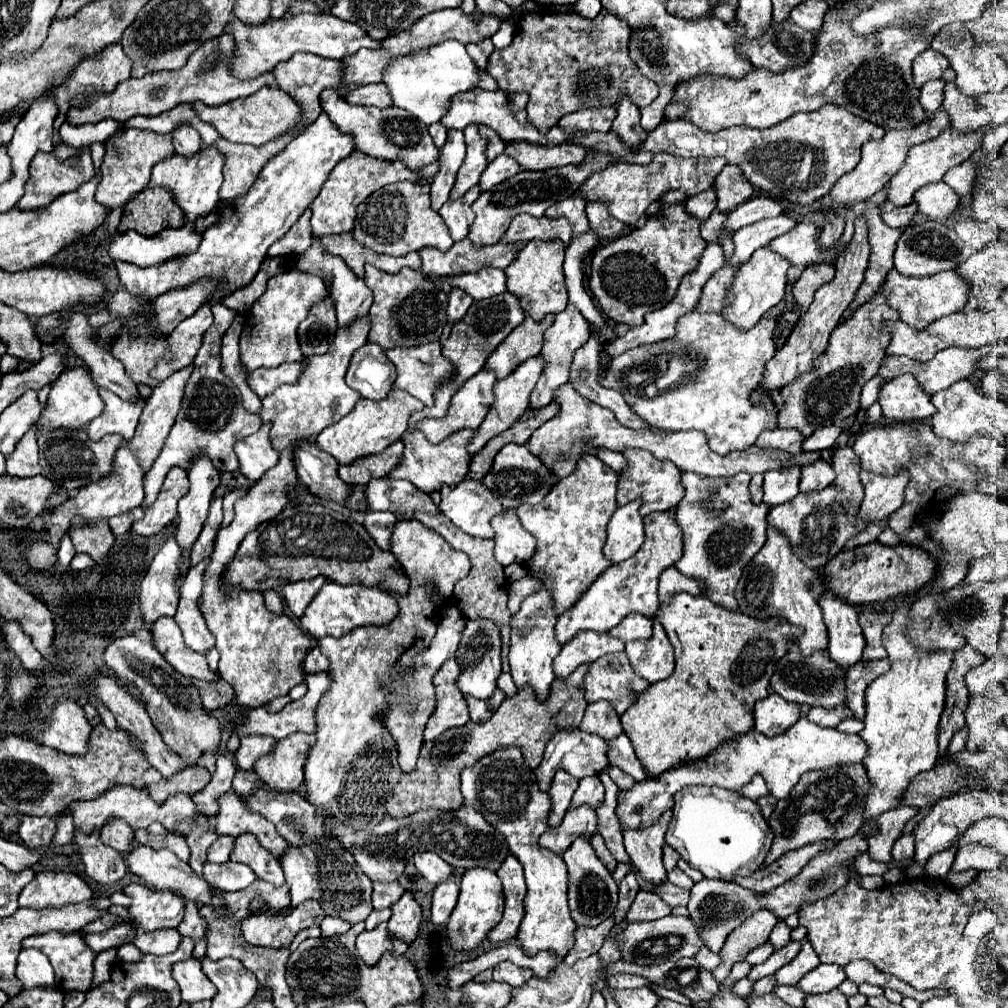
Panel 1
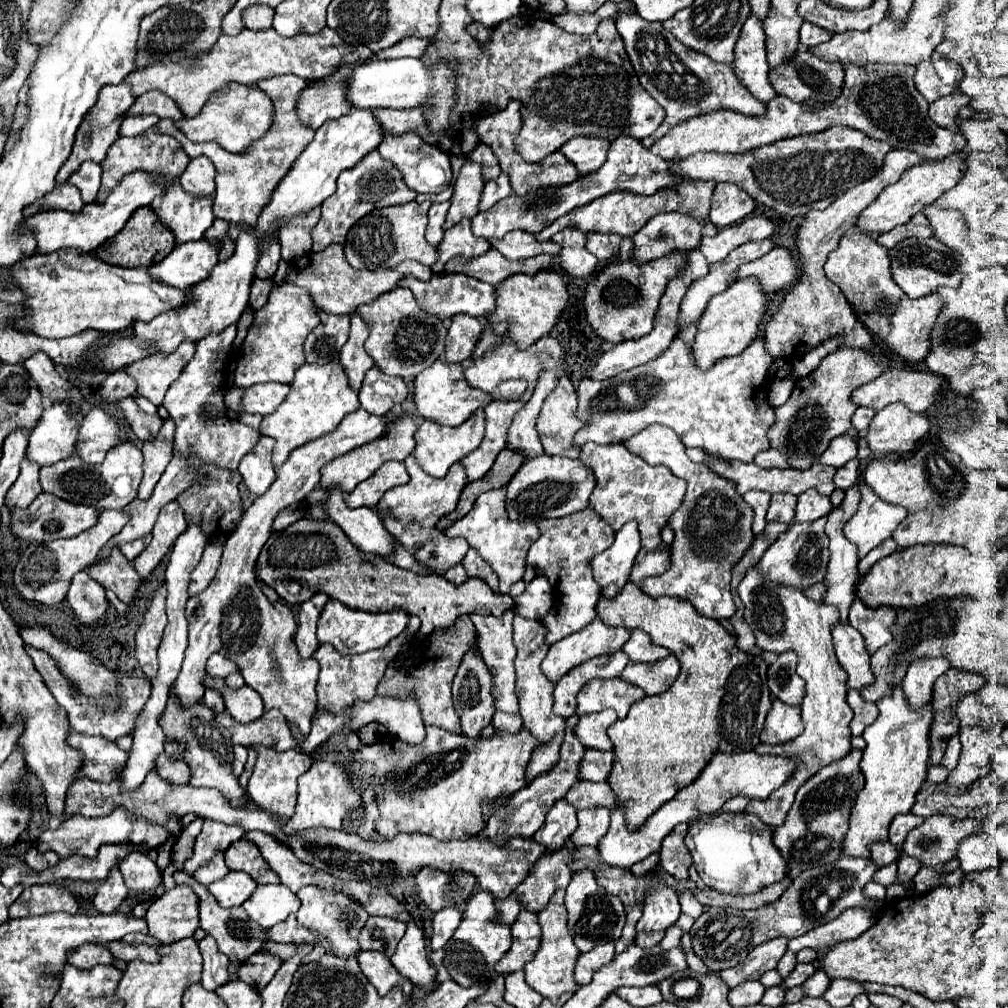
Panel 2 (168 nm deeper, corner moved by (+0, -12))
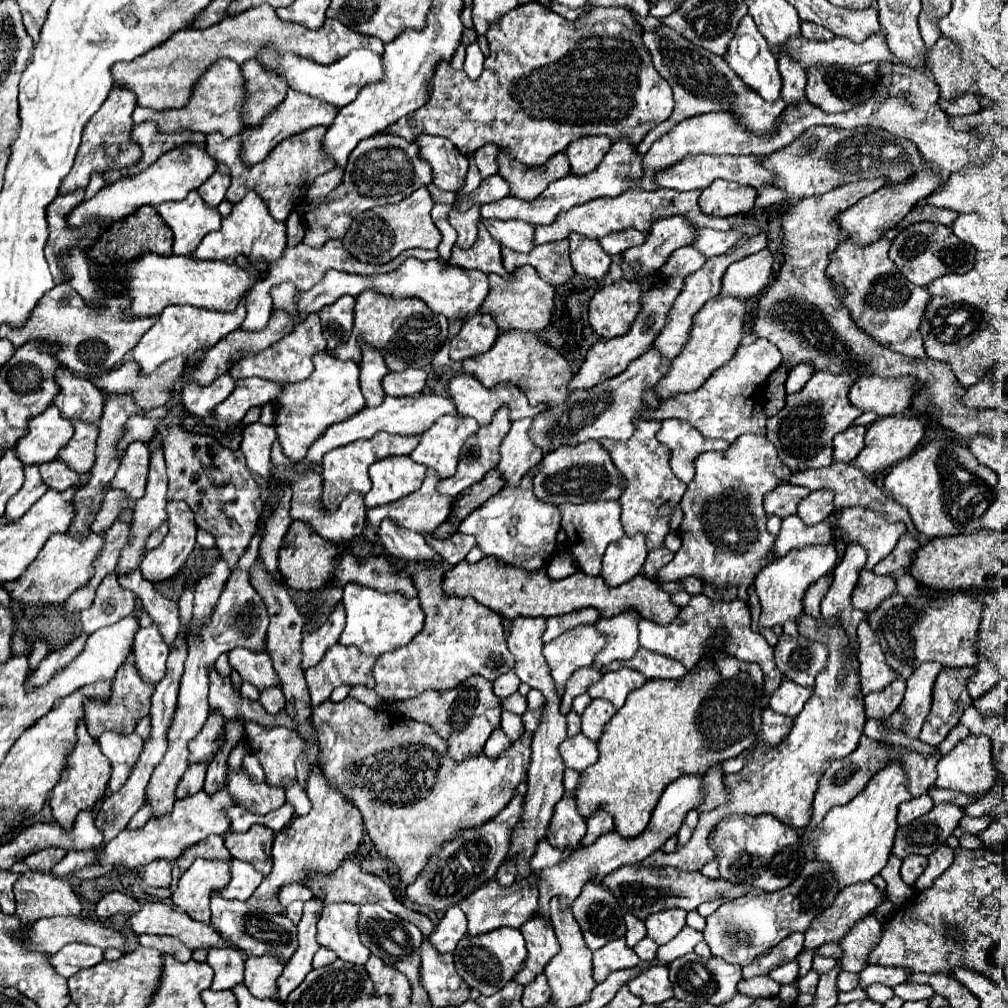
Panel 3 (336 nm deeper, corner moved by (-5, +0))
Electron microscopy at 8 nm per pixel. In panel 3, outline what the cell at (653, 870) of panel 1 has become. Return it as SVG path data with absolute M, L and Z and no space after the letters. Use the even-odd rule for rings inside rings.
M665 909L661 913L653 913L645 919L647 925L647 937L651 937L653 941L657 941L659 945L667 943L669 939L673 939L679 929L685 925L685 911L681 909Z

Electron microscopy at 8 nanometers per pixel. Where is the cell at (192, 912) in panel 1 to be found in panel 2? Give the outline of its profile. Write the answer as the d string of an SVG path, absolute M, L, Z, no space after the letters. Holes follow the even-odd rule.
M206 937L198 941L200 953L204 957L204 971L202 971L202 987L208 991L216 991L218 987L226 985L232 981L230 977L230 961L224 953L218 951L216 941L212 937Z

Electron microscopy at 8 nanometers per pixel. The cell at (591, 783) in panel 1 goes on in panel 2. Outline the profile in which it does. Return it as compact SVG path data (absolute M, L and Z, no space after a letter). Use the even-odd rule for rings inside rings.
M594 807L594 809L582 809L578 811L578 829L572 835L572 843L576 847L590 845L596 847L600 837L608 831L610 825L610 809L606 807Z

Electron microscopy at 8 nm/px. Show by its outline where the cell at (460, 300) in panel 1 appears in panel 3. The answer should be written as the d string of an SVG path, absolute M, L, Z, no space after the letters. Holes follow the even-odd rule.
M475 313L465 319L461 331L449 341L449 357L455 361L463 361L475 355L481 355L491 349L495 337L499 335L497 325L487 313Z

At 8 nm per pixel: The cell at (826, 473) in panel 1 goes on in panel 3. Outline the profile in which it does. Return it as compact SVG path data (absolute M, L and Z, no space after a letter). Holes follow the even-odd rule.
M817 489L811 491L809 497L805 497L799 503L797 515L807 523L807 525L815 525L823 519L827 519L833 513L835 505L833 505L833 493L829 493L829 489Z

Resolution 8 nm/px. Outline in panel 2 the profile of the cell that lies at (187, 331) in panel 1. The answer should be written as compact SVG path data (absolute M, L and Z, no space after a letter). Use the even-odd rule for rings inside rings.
M184 343L180 345L180 349L176 349L168 357L160 357L160 355L146 357L142 361L136 361L124 367L124 371L130 377L134 377L136 393L146 397L148 401L152 401L158 407L162 405L162 399L168 387L180 377L182 369L192 359L192 355L194 355L194 345Z

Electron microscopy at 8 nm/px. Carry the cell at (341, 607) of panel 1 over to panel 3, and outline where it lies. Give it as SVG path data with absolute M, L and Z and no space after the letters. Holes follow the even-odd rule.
M347 583L343 587L343 605L347 625L339 637L341 645L357 645L365 655L383 655L401 645L407 645L423 627L423 611L417 597L401 597L401 593L377 593L365 585Z

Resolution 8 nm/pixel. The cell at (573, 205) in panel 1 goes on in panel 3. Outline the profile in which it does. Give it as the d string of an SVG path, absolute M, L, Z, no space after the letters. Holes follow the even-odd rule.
M571 233L569 243L571 243L571 265L575 273L585 275L587 279L599 279L607 273L611 257L601 249L597 239Z

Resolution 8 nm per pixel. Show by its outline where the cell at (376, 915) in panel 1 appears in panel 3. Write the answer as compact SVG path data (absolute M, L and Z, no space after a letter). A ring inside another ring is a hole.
M361 905L357 927L361 933L361 941L371 949L371 953L375 953L377 957L381 957L383 961L397 967L401 973L405 973L409 977L411 987L413 987L411 1001L413 1003L427 1003L429 997L427 997L425 989L419 985L419 945L421 945L423 935L417 929L417 925L411 925L409 921L389 913L381 905Z

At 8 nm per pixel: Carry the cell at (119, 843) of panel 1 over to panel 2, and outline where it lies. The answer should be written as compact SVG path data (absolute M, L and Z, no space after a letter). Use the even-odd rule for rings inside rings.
M132 851L124 861L120 861L120 873L126 881L126 887L138 893L150 893L162 883L158 865L140 851Z

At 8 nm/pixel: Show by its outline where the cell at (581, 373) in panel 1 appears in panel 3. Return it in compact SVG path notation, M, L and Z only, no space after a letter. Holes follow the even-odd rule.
M743 435L727 451L721 453L701 453L695 459L695 477L687 485L687 491L681 499L683 521L679 525L681 549L675 553L673 561L657 571L657 581L679 581L685 577L697 577L705 583L711 583L717 591L725 591L729 587L737 589L737 599L747 601L747 587L753 583L757 571L771 561L771 547L775 537L765 529L765 511L763 501L765 493L773 491L781 479L787 479L791 469L779 459L775 445L767 437L759 435Z

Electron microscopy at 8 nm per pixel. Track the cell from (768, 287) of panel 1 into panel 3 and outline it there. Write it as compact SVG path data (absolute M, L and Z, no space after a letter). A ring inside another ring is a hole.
M713 297L709 299L703 309L695 315L693 319L693 329L691 329L691 337L689 343L683 347L683 351L673 359L671 363L671 371L663 377L663 381L657 387L657 393L661 397L671 397L675 393L685 393L685 391L695 391L699 389L705 379L719 369L721 365L725 365L737 351L745 331L745 315L747 315L747 305L743 299L735 299L735 297Z

